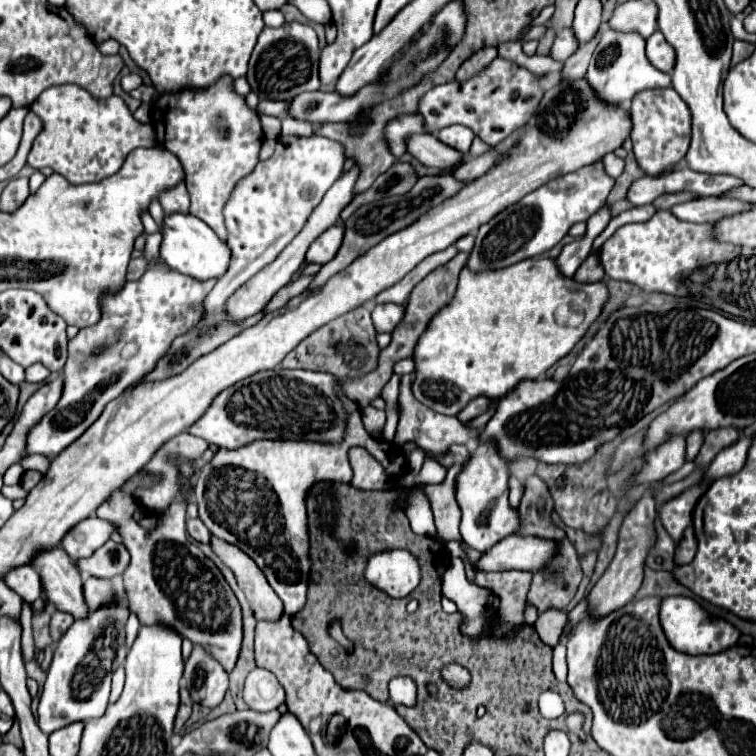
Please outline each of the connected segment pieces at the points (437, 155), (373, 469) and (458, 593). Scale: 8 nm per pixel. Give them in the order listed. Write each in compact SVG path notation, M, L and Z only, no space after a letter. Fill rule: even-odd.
M411 134L405 140L407 152L417 158L423 166L431 166L431 168L439 168L439 170L447 170L455 164L459 164L461 160L465 160L465 156L461 152L457 152L455 148L441 144L439 138L429 136L429 134Z
M361 446L349 450L349 462L355 472L351 486L359 490L385 490L393 486L393 480L385 476L381 464L373 464L373 456L365 454Z
M451 560L451 566L443 572L441 592L445 598L457 604L457 610L465 620L460 627L462 634L471 639L487 634L487 620L483 612L485 612L485 602L491 592L467 582L461 560Z

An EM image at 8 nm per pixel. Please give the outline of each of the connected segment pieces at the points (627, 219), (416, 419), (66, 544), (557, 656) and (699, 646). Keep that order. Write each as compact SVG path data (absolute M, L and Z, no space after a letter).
M652 204L637 206L622 212L619 216L613 218L605 230L594 240L590 254L598 250L601 245L615 233L617 228L627 223L645 222L649 220L655 212L656 209Z
M403 374L401 376L401 384L399 384L399 424L397 424L395 444L403 446L405 442L415 442L417 446L421 446L427 452L443 454L443 452L447 452L447 448L451 444L466 444L470 439L477 439L483 430L484 427L465 427L455 418L441 416L441 414L433 412L431 408L419 404L415 400L413 392L411 392L411 374Z
M89 516L87 520L83 520L83 524L71 528L71 532L63 536L59 546L67 552L67 556L71 556L73 562L77 562L81 558L89 558L105 540L109 540L113 532L115 528L107 520Z
M557 644L553 648L553 672L559 680L567 678L567 664L565 664L565 646Z
M685 596L665 598L661 602L659 620L663 624L663 632L667 636L667 642L671 642L671 646L677 652L687 652L689 656L703 656L703 654L711 654L711 652L723 652L727 648L733 648L739 640L739 630L737 628L733 628L725 620L715 620L715 618L707 616L707 612L695 600L685 598Z

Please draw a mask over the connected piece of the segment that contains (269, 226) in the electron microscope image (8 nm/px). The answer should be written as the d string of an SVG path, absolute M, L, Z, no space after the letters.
M279 136L275 154L269 160L259 162L255 170L237 184L225 206L231 268L221 276L203 302L205 312L223 308L231 292L243 286L251 276L255 276L255 272L259 272L259 268L265 268L281 254L281 250L301 232L309 214L321 202L329 186L339 178L343 164L345 154L339 142L321 136Z

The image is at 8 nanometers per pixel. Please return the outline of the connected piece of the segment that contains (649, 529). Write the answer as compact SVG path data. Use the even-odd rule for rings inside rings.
M649 492L643 494L643 498L637 502L637 506L625 516L621 528L619 528L619 540L617 540L617 554L613 558L613 562L609 564L609 568L605 570L605 574L601 576L601 580L593 586L593 590L587 596L587 612L591 618L603 618L609 612L615 612L623 606L627 606L629 602L633 602L637 590L641 588L641 580L643 580L643 564L645 558L655 542L655 530L653 530L653 520L655 520L657 512L655 512L655 502L651 498Z

